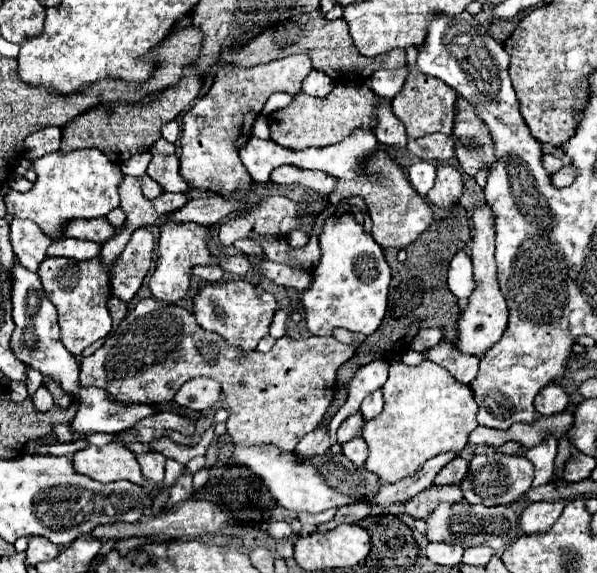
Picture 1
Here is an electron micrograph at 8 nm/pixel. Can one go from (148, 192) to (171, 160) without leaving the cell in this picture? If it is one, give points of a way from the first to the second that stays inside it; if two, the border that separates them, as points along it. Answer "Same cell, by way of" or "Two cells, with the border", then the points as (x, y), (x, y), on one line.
Two cells, with the border (146, 173), (153, 180), (155, 180), (155, 182), (157, 182), (157, 184), (159, 184), (159, 186), (163, 188), (164, 191)

